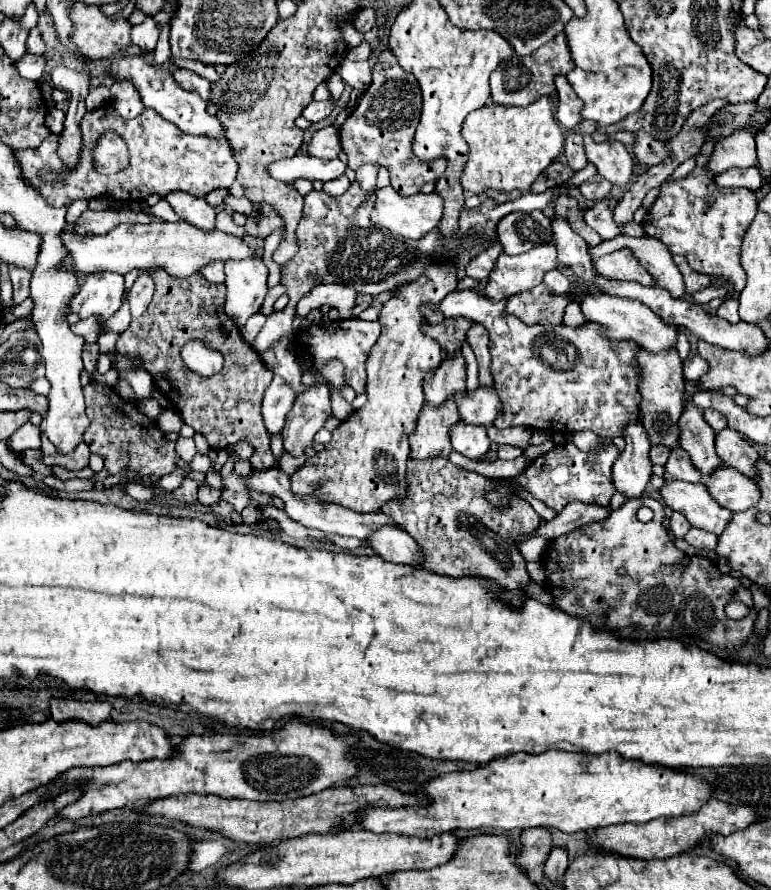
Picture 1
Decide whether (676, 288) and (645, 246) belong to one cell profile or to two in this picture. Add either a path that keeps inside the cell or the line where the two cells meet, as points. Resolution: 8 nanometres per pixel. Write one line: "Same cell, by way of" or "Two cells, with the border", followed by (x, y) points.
Same cell, by way of (674, 283)

